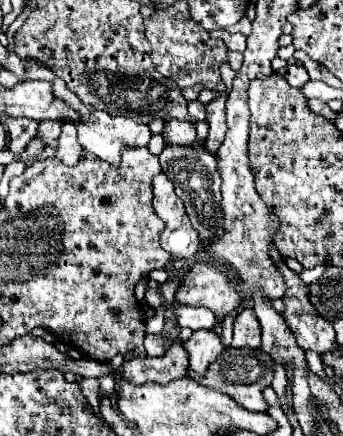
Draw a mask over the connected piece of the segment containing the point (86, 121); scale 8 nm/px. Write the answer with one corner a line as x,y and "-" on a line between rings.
27,61
27,79
33,81
33,79
43,79
43,81
51,81
53,83
53,91
55,91
55,97
63,99
67,105
75,107
79,113
81,113
81,123
77,123
77,131
79,131
79,143
85,147
85,151
97,155
99,159
111,163
111,165
121,165
121,151
123,147
147,147
149,139
151,139
151,131
145,123
139,123
131,117
113,117
109,113
105,113
103,109
95,109
91,105
85,105
81,103
67,87
61,79
57,79
43,63
39,61

